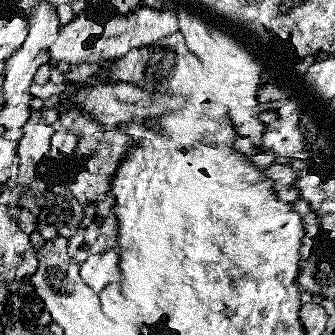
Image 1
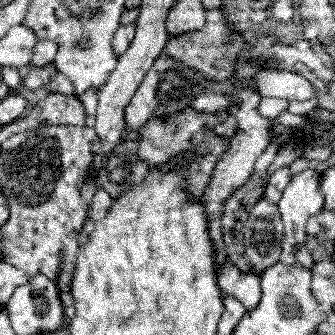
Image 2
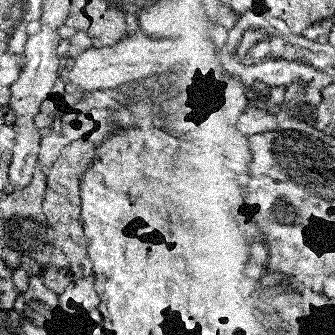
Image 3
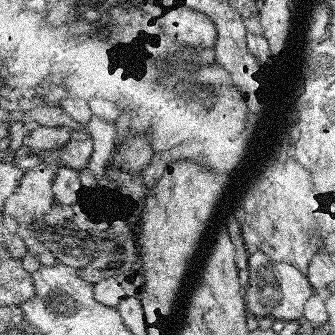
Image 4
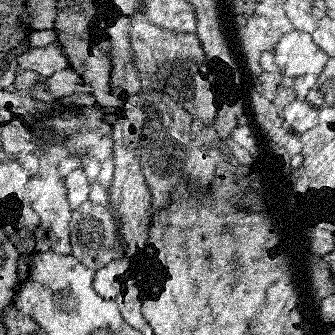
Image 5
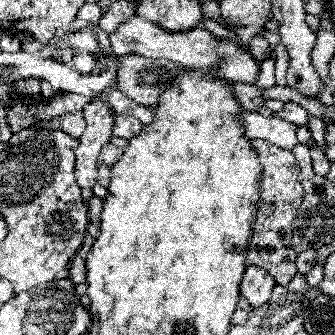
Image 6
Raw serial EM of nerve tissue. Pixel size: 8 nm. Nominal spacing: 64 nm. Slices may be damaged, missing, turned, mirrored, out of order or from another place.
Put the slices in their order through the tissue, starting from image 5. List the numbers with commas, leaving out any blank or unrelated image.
5, 2, 4, 1, 3, 6

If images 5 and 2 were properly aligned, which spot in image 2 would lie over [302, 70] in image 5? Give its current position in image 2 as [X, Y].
[16, 63]

